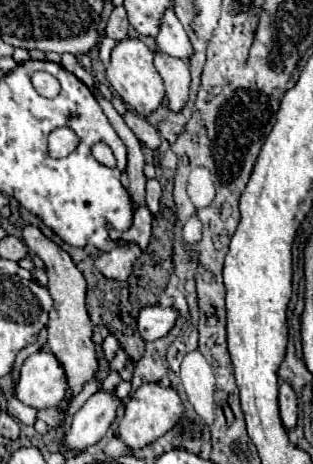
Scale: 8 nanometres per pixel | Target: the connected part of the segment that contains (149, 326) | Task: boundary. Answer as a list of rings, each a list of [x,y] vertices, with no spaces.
[[[149,306],[139,312],[137,318],[137,334],[149,342],[165,336],[177,320],[177,312],[173,308],[163,308],[163,306]]]

